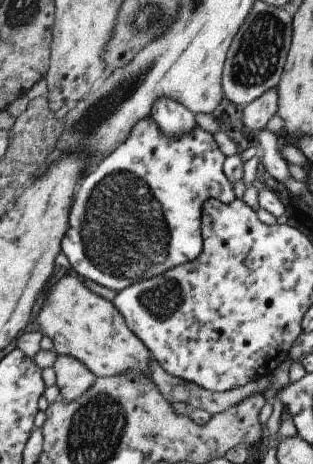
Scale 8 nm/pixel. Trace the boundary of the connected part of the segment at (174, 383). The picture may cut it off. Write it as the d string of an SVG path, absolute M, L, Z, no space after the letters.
M152 358L149 359L147 367L149 367L149 378L152 379L159 393L163 395L163 399L169 403L169 407L173 409L173 413L177 413L177 415L188 416L195 410L203 410L210 415L215 415L215 413L221 413L223 409L227 409L227 407L231 407L231 405L247 399L247 397L253 395L253 393L262 394L270 385L270 382L267 380L267 375L264 375L257 380L249 381L249 383L245 383L245 385L241 385L241 387L231 389L230 391L211 392L203 389L203 387L199 387L199 385L195 385L195 383L186 383L179 377L168 375L157 365L157 361L154 361Z

